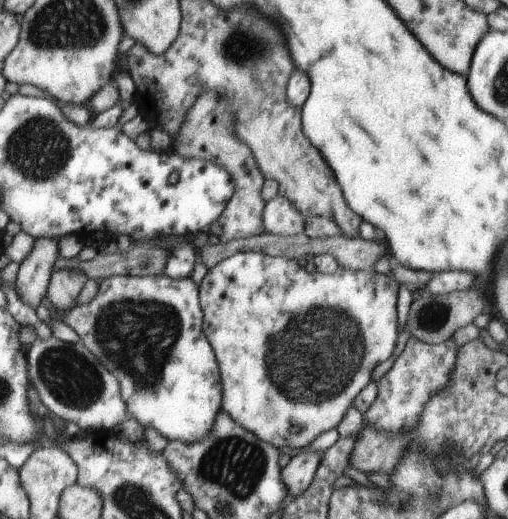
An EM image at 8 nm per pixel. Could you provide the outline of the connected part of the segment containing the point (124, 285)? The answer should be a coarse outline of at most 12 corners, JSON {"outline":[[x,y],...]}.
{"outline":[[105,277],[61,320],[169,441],[222,382],[191,277]]}

